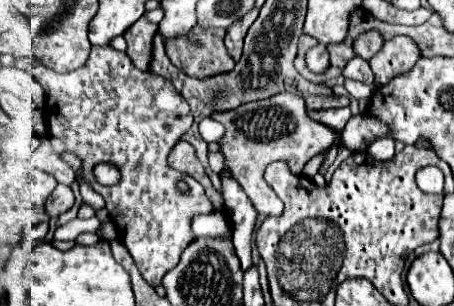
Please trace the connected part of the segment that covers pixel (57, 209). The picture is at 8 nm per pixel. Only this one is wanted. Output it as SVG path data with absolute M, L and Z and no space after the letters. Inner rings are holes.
M57 185L45 203L45 211L49 217L59 217L71 207L73 207L73 191L67 185Z

